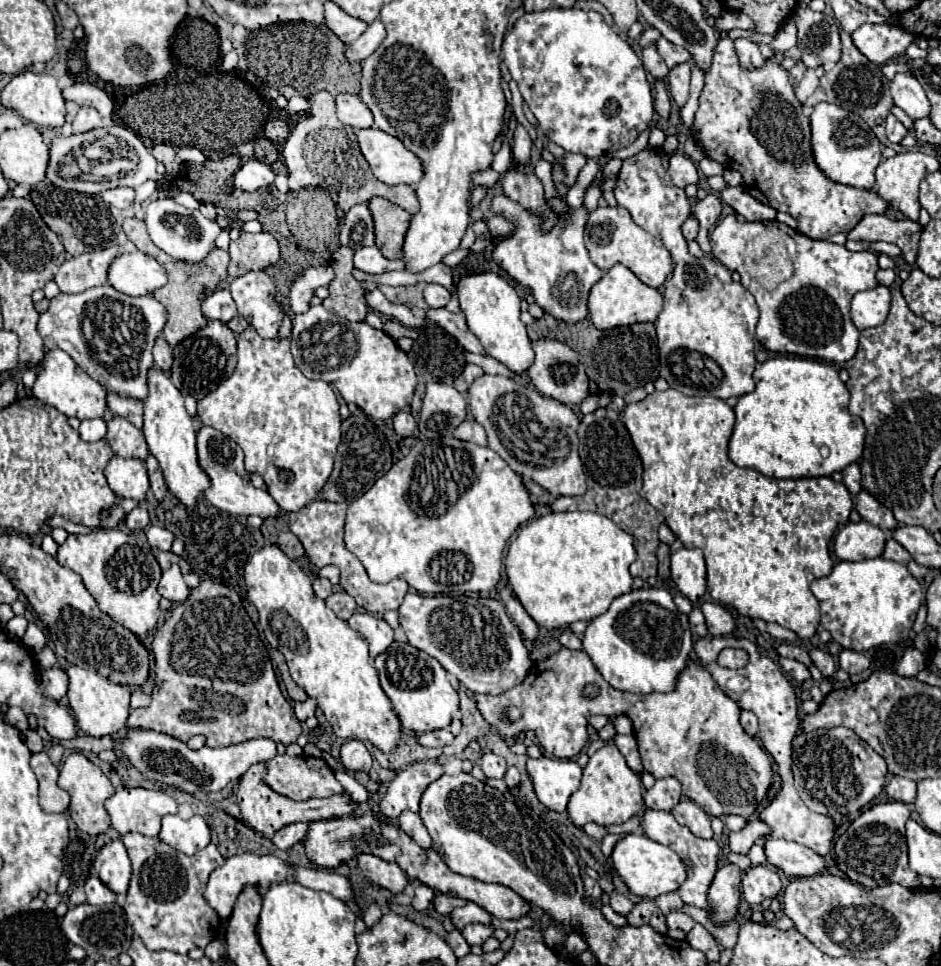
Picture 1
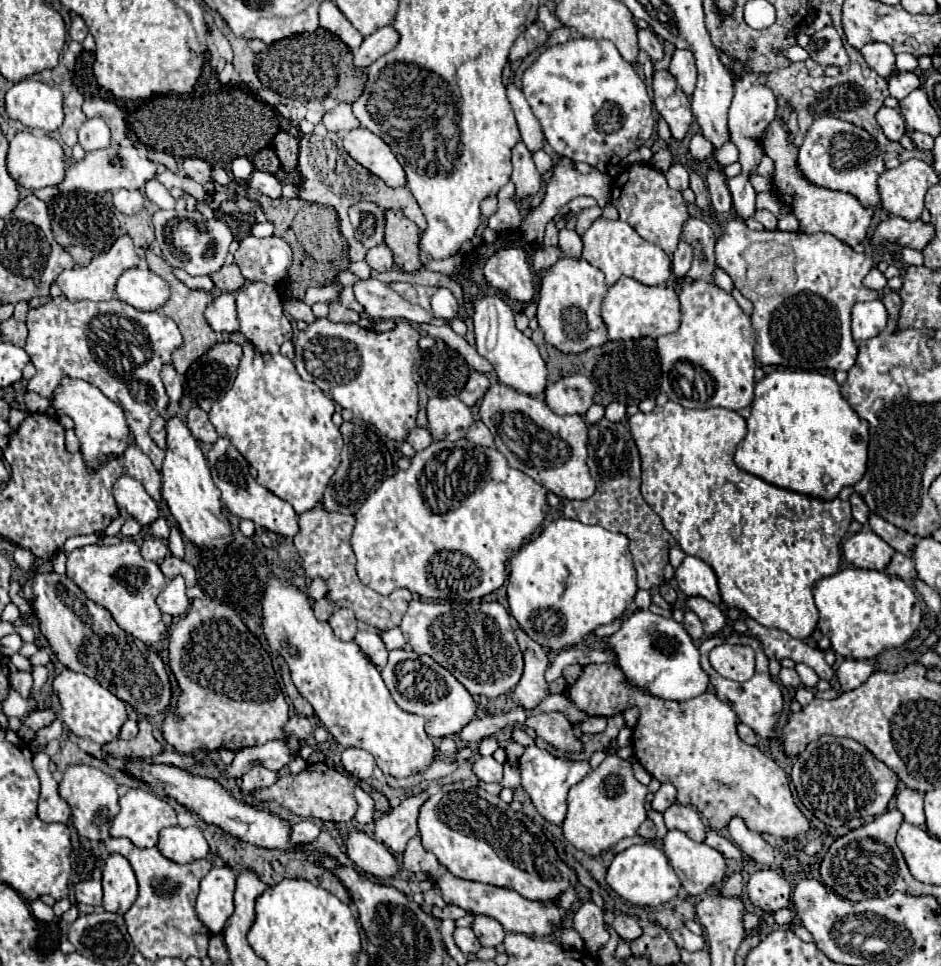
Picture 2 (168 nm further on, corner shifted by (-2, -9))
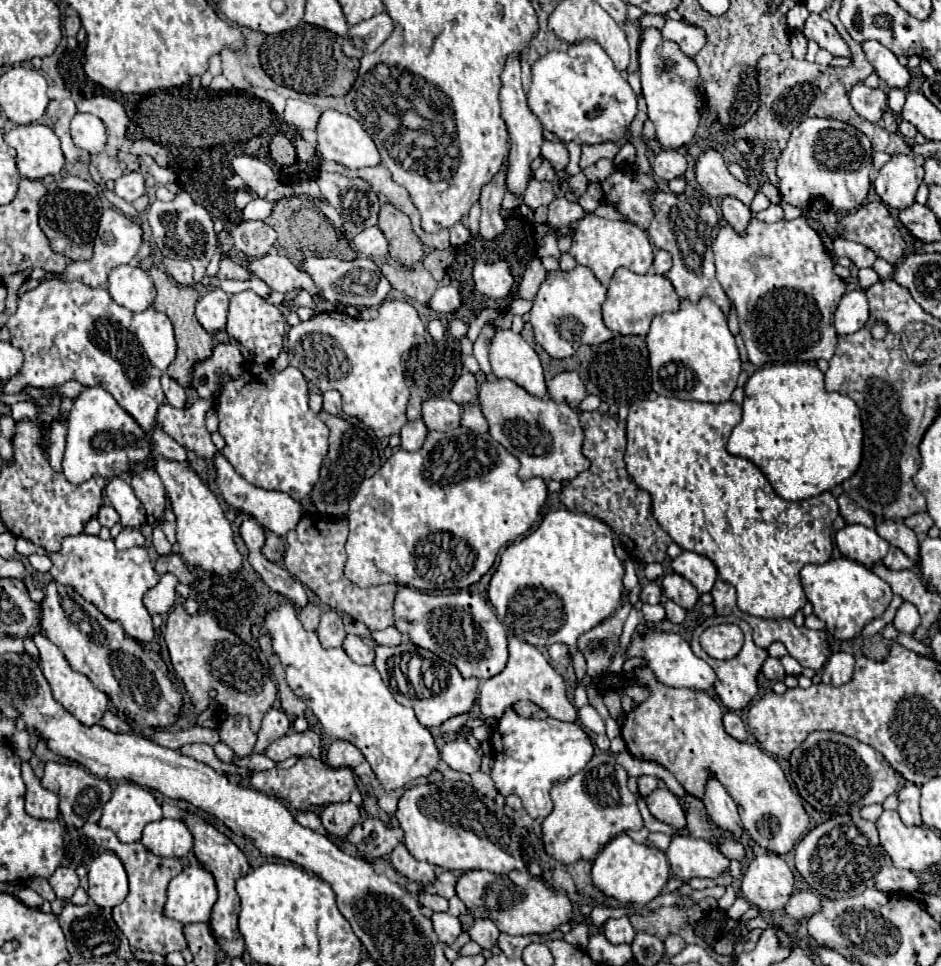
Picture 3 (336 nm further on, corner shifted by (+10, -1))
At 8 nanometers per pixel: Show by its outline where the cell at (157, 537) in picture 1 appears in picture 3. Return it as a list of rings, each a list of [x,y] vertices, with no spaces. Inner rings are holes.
[[[124,528],[116,538],[116,548],[118,550],[126,550],[126,548],[132,548],[132,546],[144,546],[144,536],[140,530],[136,528]]]

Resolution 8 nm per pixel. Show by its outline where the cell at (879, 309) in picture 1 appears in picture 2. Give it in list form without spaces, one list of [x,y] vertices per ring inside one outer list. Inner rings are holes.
[[[882,300],[872,302],[858,302],[852,308],[852,336],[856,342],[874,338],[886,328],[888,312],[882,304]]]

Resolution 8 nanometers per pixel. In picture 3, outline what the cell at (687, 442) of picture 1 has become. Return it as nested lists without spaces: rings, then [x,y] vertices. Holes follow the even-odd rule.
[[[666,396],[638,400],[630,406],[626,418],[628,448],[624,462],[634,484],[650,494],[658,524],[682,550],[702,554],[714,562],[718,578],[736,588],[742,612],[768,620],[792,620],[808,602],[800,584],[802,566],[824,564],[832,556],[832,522],[838,516],[838,502],[830,492],[798,502],[780,498],[756,464],[726,452],[730,432],[740,420],[742,408],[734,402],[704,404]]]

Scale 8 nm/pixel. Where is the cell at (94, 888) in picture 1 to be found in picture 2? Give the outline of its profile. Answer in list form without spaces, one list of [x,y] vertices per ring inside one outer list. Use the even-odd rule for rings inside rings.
[[[86,880],[74,886],[74,898],[78,904],[92,904],[96,908],[102,906],[102,884],[96,880]]]

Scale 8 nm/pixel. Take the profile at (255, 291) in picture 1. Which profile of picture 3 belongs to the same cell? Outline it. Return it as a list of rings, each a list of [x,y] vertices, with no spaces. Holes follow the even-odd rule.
[[[244,290],[240,294],[230,296],[230,310],[228,310],[226,332],[230,334],[230,338],[238,340],[250,352],[250,360],[270,364],[270,362],[274,362],[278,358],[278,354],[280,354],[282,346],[284,346],[286,318],[282,316],[278,306],[268,304],[264,298],[260,298],[252,290]]]

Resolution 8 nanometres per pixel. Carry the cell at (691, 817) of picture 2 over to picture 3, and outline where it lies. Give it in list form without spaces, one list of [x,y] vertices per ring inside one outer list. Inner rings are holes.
[[[668,788],[654,790],[650,796],[646,796],[646,804],[654,818],[658,818],[674,828],[680,828],[686,824],[684,812],[680,808],[680,800]]]

